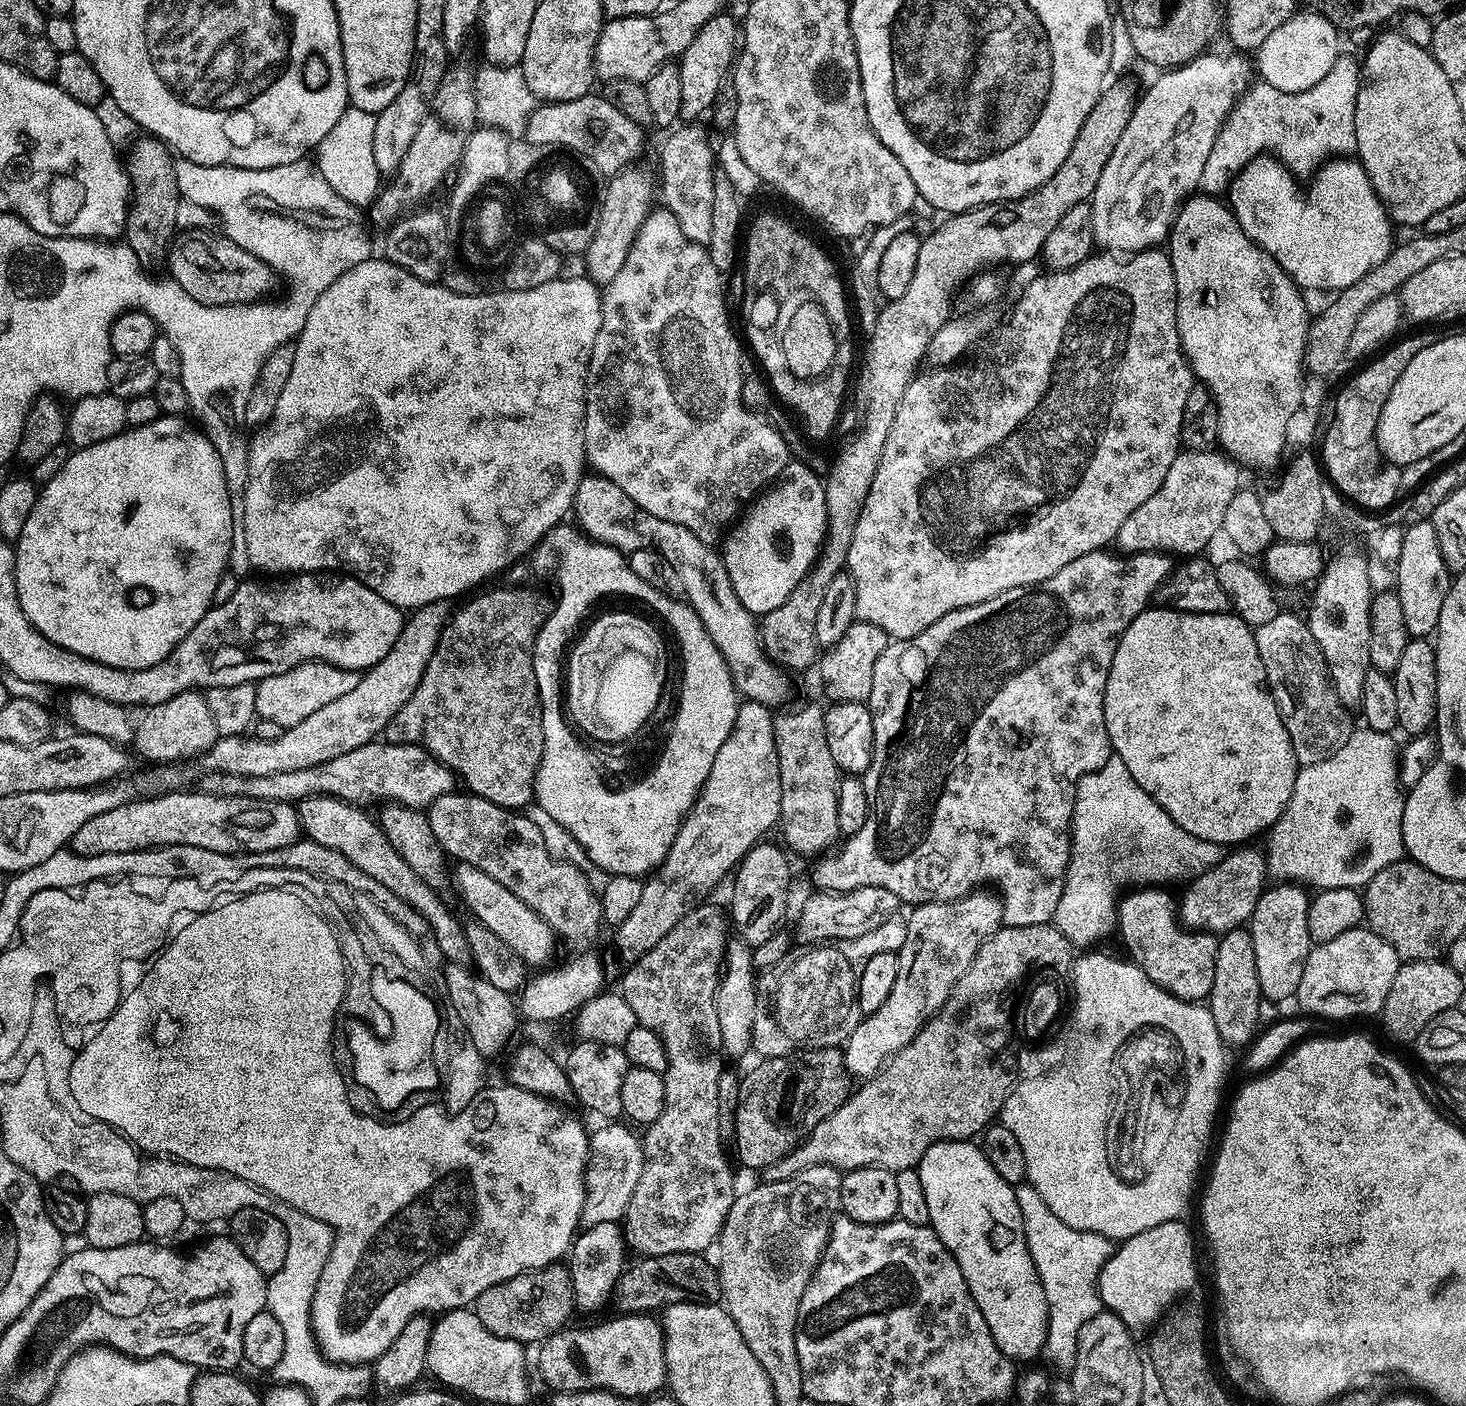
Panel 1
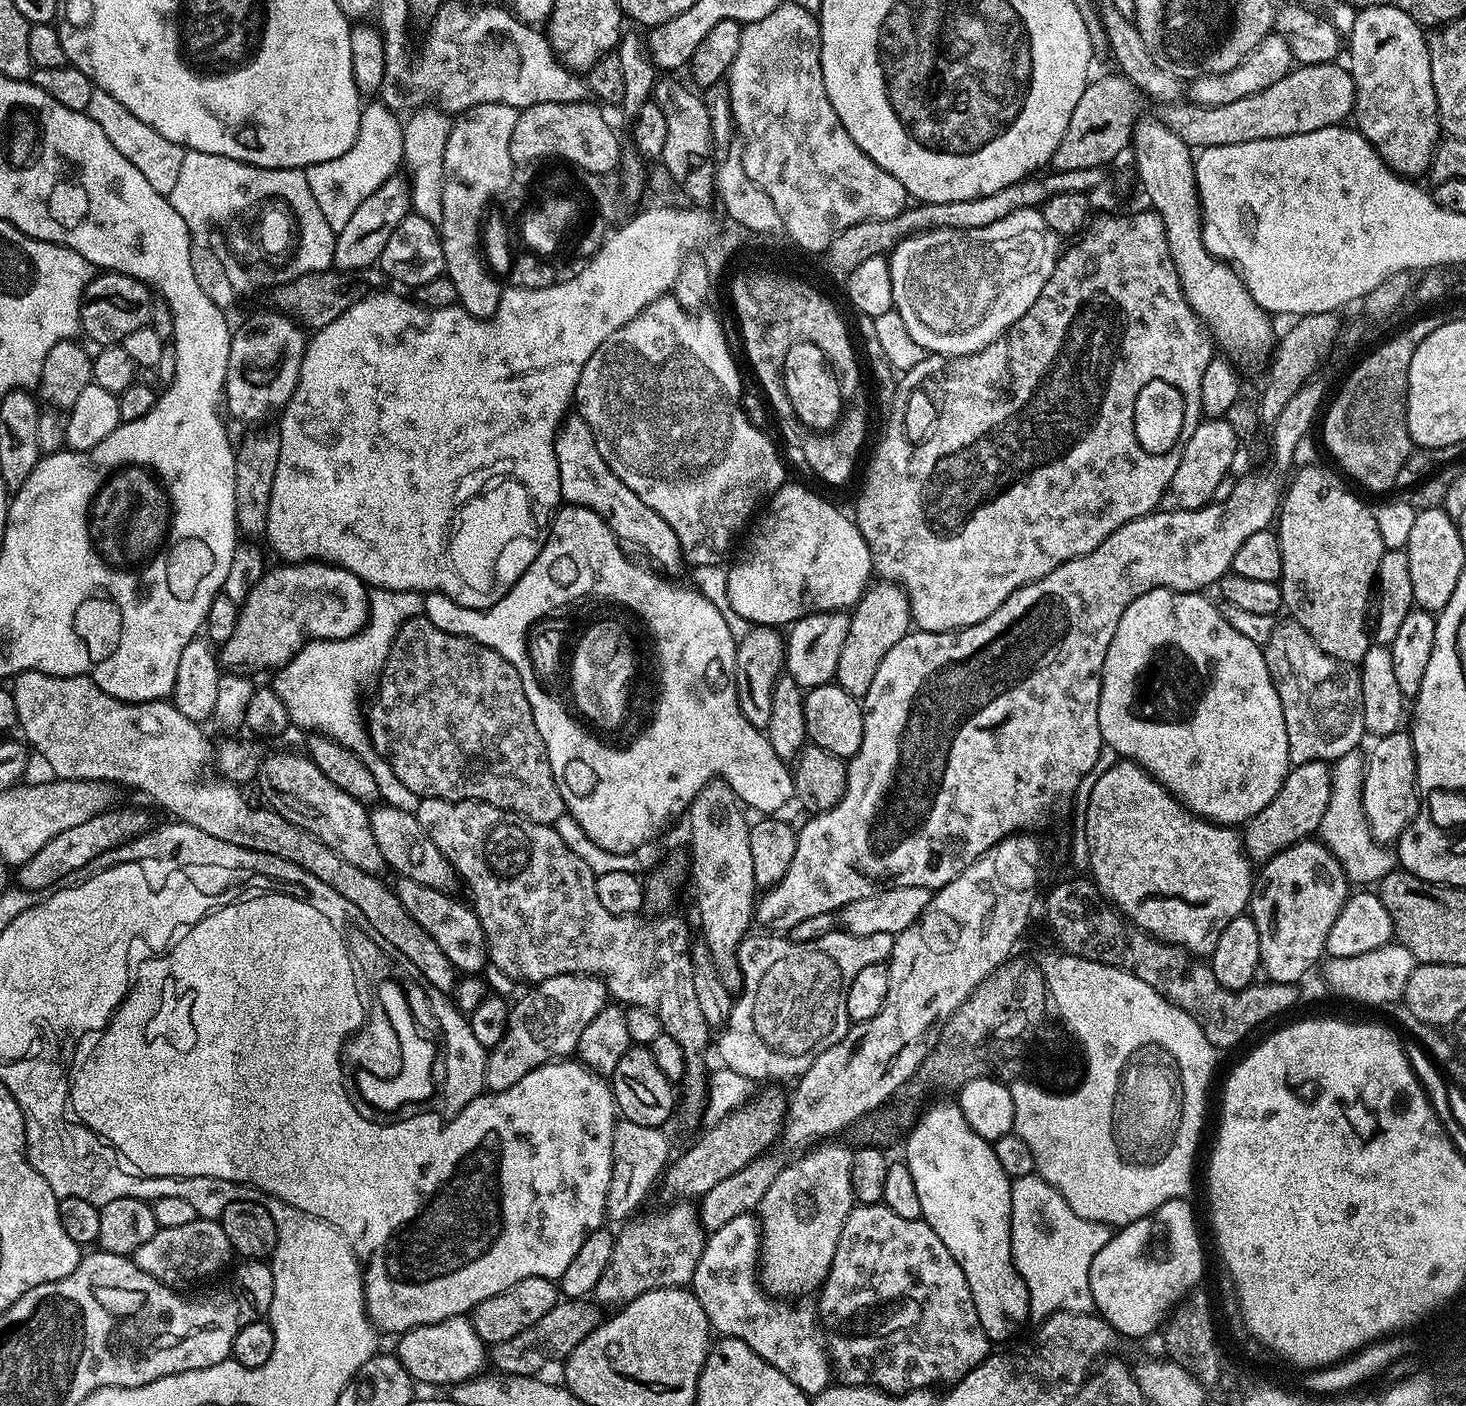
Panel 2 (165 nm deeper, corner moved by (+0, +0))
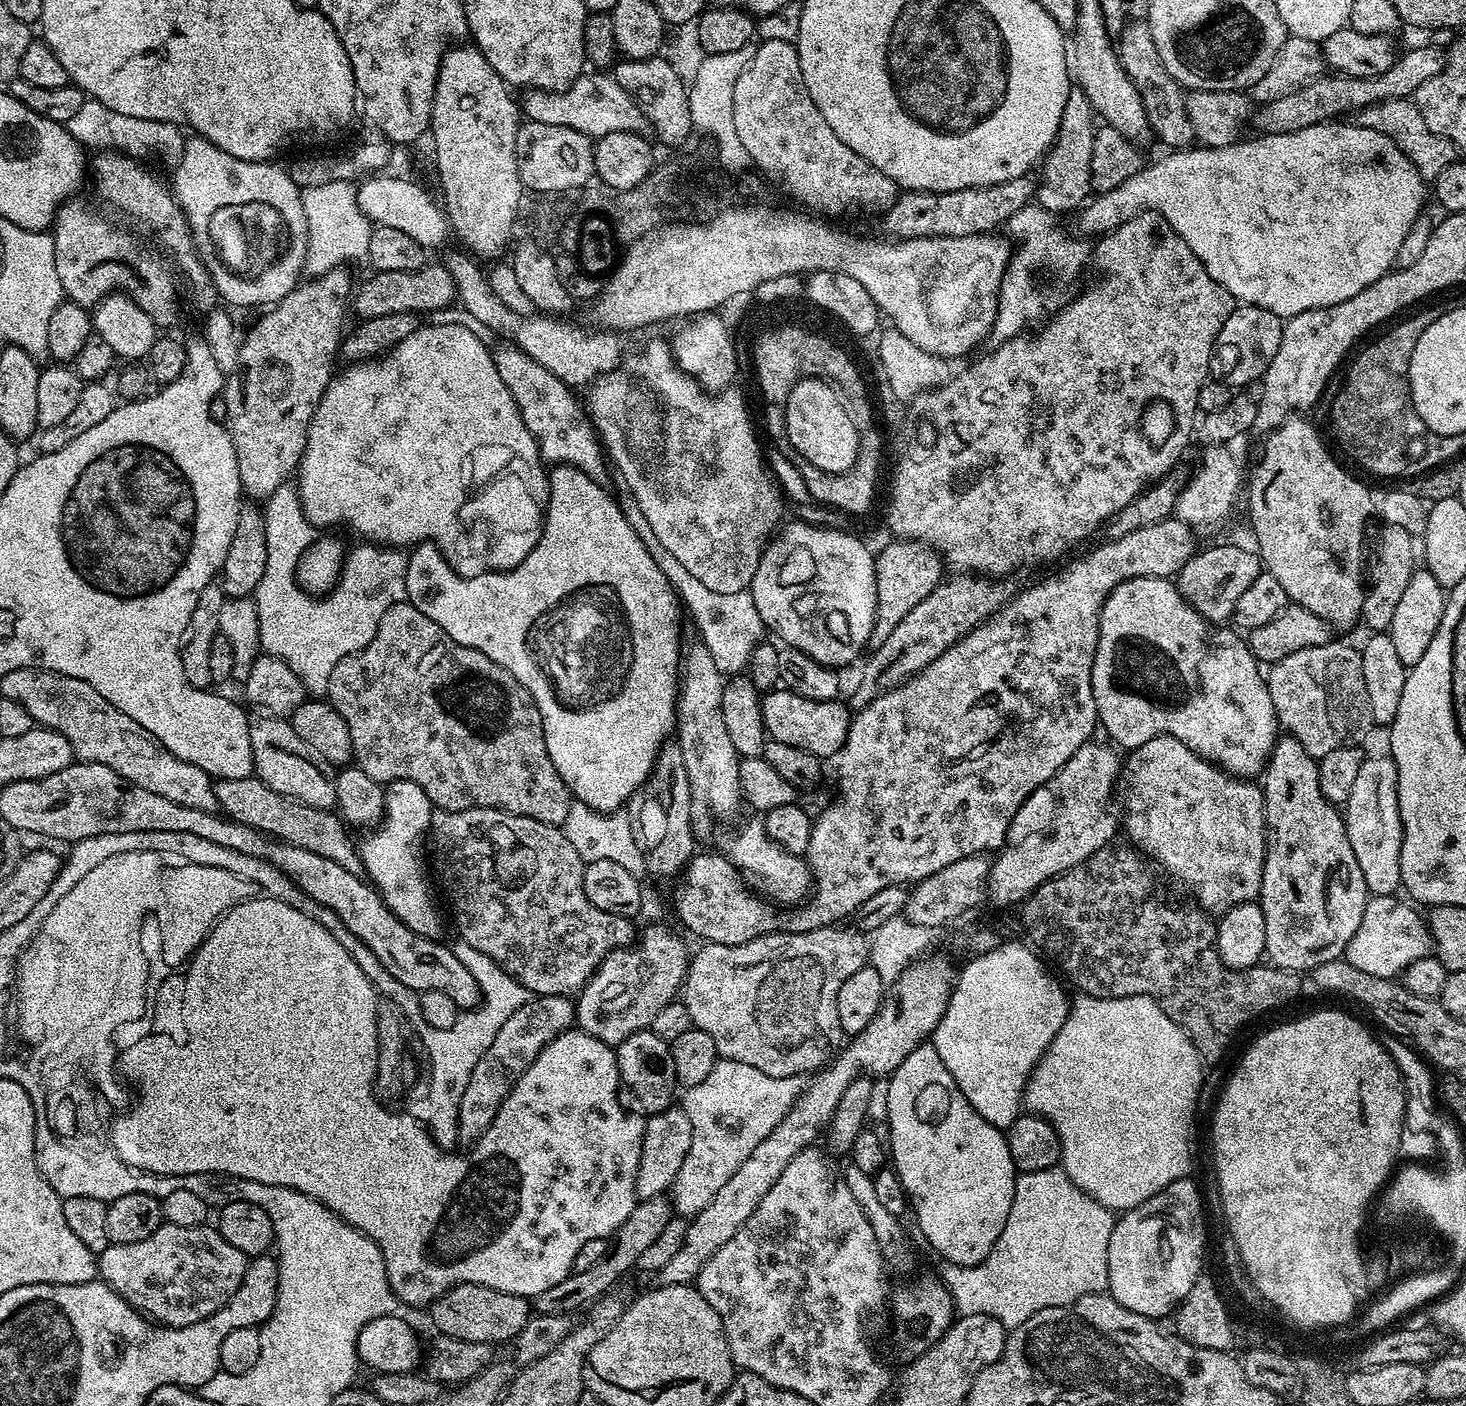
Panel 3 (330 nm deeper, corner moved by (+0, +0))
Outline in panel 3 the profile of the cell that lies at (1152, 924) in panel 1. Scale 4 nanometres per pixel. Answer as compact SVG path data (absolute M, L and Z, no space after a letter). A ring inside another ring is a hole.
M1155 736L1150 742L1142 742L1142 746L1131 749L1126 756L1126 780L1128 776L1128 793L1124 796L1124 816L1122 812L1122 828L1128 831L1127 839L1141 853L1153 856L1194 899L1199 907L1209 914L1223 914L1239 904L1253 903L1262 890L1262 870L1264 869L1264 851L1268 837L1264 830L1264 794L1259 783L1248 778L1231 776L1223 768L1204 760L1186 742L1178 742L1173 736Z

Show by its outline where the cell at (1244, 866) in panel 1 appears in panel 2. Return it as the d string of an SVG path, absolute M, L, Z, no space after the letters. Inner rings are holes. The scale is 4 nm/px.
M1315 760L1289 767L1282 790L1274 794L1270 806L1243 825L1244 853L1248 859L1262 866L1274 853L1319 833L1322 814L1326 814L1326 806L1330 806L1331 793L1332 770L1325 761Z

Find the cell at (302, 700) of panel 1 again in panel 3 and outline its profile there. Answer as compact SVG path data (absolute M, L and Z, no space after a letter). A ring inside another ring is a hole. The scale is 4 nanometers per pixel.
M295 483L278 486L262 508L266 530L266 567L252 599L258 610L259 642L265 655L278 658L298 674L305 693L312 698L328 694L330 670L342 658L362 651L374 638L382 614L390 606L403 604L406 594L408 557L395 546L360 542L346 557L352 580L340 578L323 598L304 591L296 580L296 567L314 539L314 525L302 510Z

